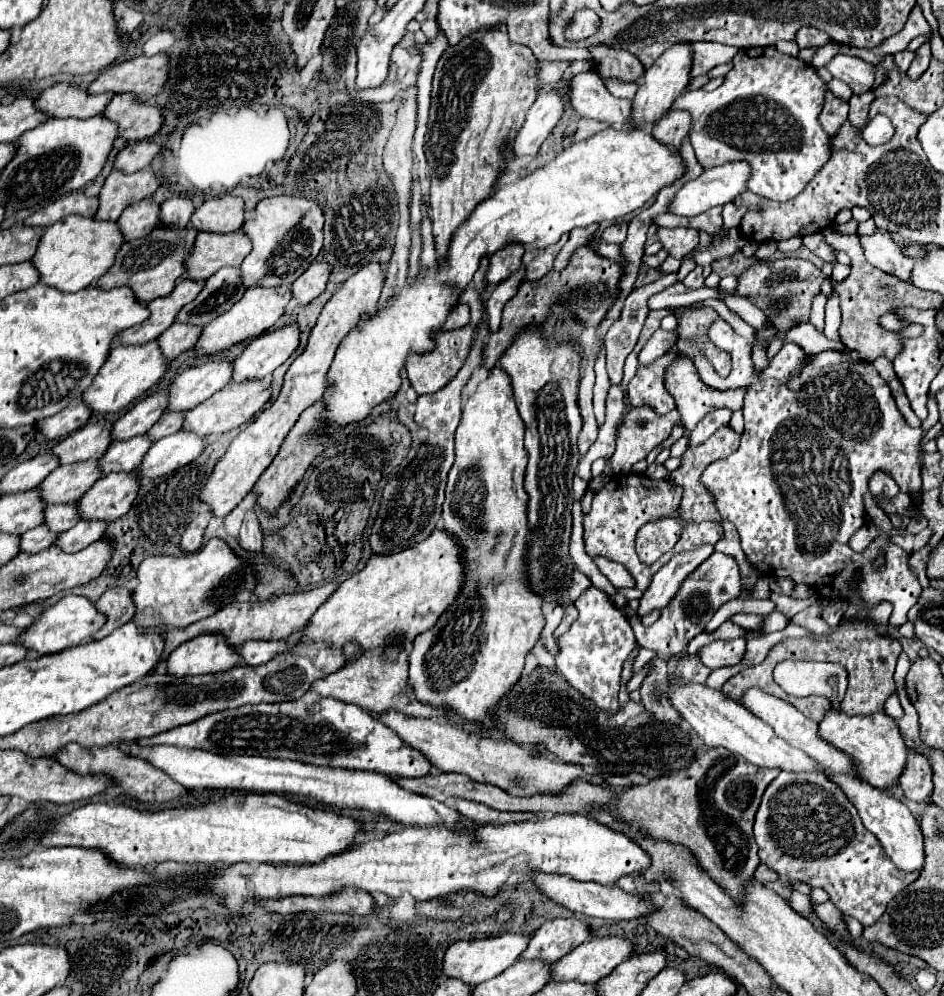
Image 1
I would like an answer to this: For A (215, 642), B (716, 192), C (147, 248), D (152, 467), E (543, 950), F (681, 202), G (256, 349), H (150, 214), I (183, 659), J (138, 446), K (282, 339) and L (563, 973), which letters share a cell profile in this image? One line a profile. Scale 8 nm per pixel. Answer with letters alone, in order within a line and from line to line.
A I
B F
C
D
E
G K
H
J
L

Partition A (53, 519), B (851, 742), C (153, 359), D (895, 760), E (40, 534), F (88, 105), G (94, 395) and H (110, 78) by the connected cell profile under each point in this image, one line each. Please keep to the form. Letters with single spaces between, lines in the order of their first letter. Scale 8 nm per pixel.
A
B D
C G
E
F
H

